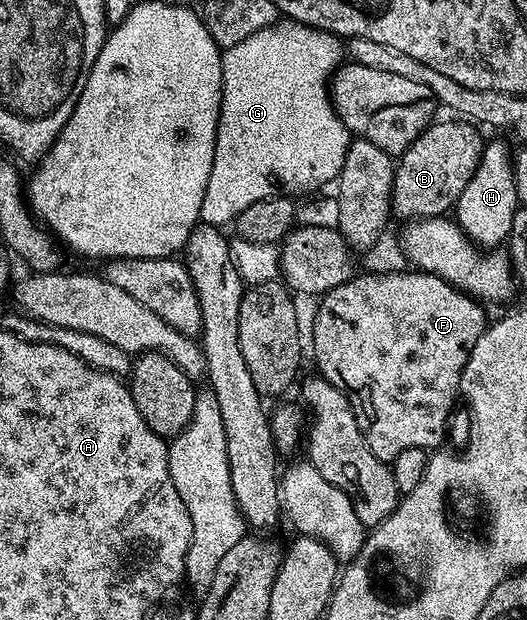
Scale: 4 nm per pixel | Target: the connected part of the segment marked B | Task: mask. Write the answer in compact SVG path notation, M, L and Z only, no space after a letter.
M450 118L454 120L442 120L431 122L425 130L420 133L408 146L408 150L397 157L394 170L394 189L390 195L392 201L392 212L398 216L402 222L412 220L427 220L433 216L446 216L455 207L460 194L464 193L464 188L472 179L472 174L476 173L476 168L480 165L481 154L484 145L484 137L478 132L471 121L461 118Z

